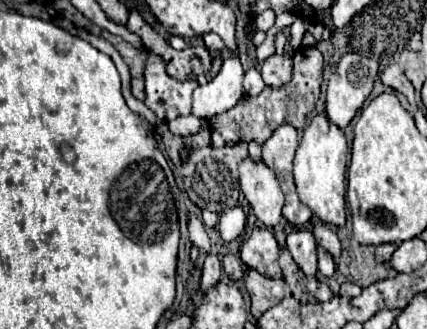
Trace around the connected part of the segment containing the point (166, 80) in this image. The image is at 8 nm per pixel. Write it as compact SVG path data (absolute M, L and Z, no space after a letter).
M148 53L148 65L144 71L146 83L146 107L154 111L158 121L172 121L180 115L190 115L192 94L199 85L206 85L214 79L208 71L200 77L180 83L164 71L164 63L158 55Z

